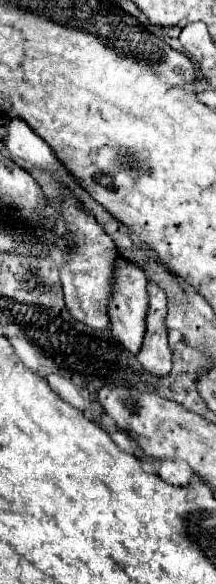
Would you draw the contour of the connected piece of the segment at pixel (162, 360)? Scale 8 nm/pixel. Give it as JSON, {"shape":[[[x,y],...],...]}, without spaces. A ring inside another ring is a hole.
{"shape":[[[149,284],[149,312],[147,312],[147,332],[143,340],[143,348],[137,354],[139,364],[155,374],[157,378],[163,378],[171,372],[171,350],[167,346],[167,328],[163,324],[167,316],[167,298],[165,292]]]}

